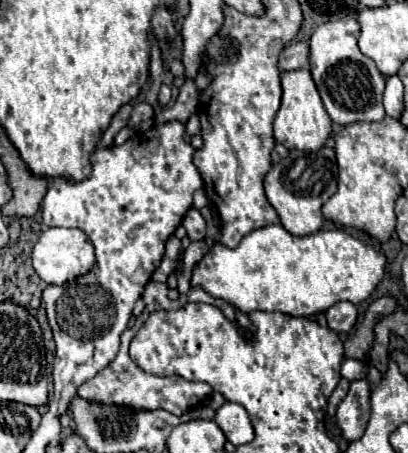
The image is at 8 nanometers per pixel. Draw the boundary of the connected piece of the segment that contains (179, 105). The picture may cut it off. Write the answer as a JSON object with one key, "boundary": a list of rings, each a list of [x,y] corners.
{"boundary":[[[194,78],[186,80],[184,86],[180,88],[180,94],[174,102],[172,108],[162,108],[160,112],[154,114],[154,124],[164,124],[164,122],[170,122],[170,120],[182,120],[186,122],[194,112],[196,112],[196,104],[198,104],[198,88],[196,88],[196,82]]]}

